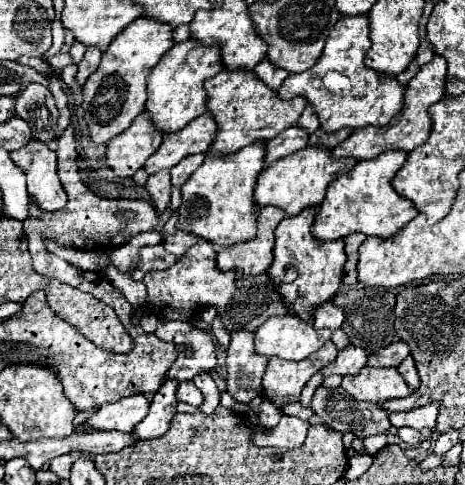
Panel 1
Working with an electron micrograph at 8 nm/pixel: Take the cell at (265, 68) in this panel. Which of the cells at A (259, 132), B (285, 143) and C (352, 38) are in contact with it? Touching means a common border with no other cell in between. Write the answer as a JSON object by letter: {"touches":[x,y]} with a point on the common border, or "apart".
{"A":{"touches":[263,81]},"B":"apart","C":{"touches":[282,82]}}

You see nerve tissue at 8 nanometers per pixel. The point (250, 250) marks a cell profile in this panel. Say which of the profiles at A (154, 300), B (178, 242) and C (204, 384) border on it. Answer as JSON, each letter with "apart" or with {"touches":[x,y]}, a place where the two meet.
{"A":{"touches":[218,266]},"B":"apart","C":"apart"}

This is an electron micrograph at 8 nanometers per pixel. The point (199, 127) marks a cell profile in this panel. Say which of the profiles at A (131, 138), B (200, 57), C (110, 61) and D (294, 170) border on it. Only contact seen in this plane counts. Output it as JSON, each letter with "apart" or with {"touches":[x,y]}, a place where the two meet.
{"A":{"touches":[155,150]},"B":{"touches":[185,124]},"C":"apart","D":"apart"}

